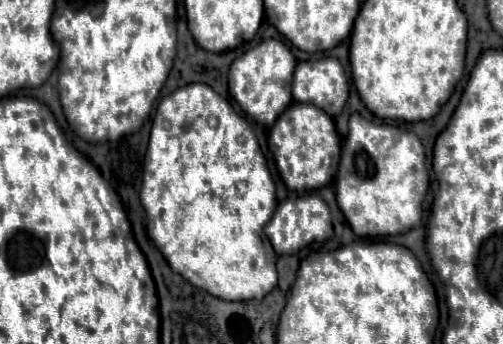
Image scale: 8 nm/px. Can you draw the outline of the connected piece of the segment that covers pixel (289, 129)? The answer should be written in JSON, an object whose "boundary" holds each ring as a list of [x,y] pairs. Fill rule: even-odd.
{"boundary":[[[292,104],[270,130],[268,146],[286,186],[296,192],[310,192],[328,186],[332,170],[340,162],[340,136],[334,120],[312,104]]]}

